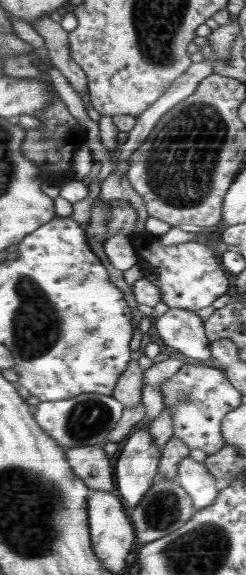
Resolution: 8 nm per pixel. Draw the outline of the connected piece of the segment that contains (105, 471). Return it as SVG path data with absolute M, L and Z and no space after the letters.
M102 445L65 448L65 457L74 474L91 490L110 492L114 489L114 473L110 458Z

